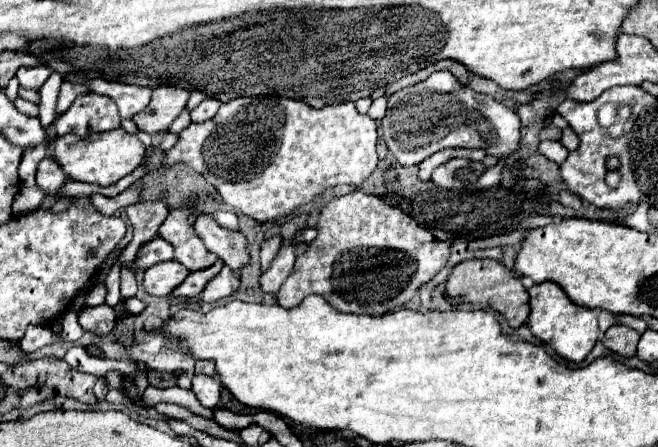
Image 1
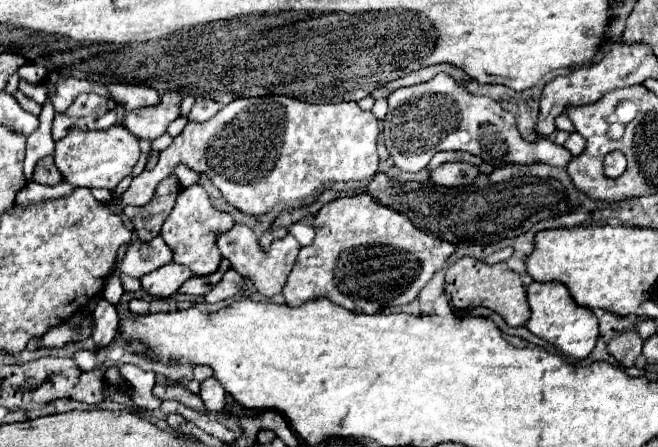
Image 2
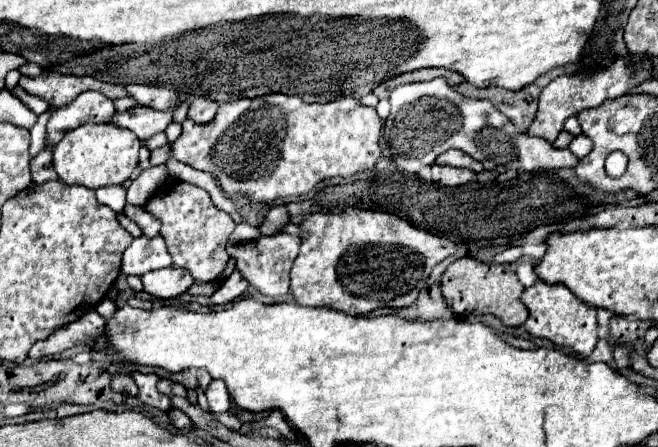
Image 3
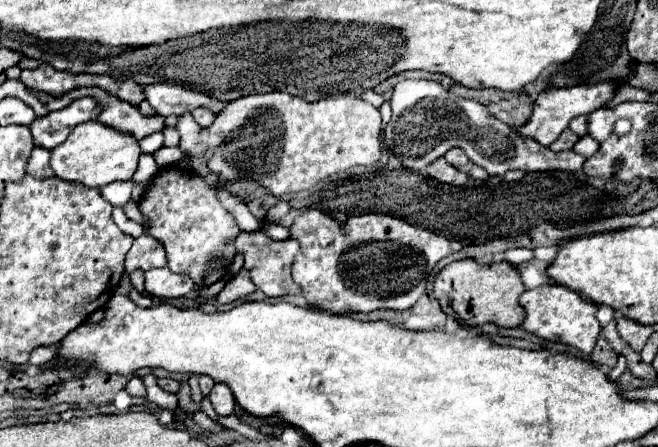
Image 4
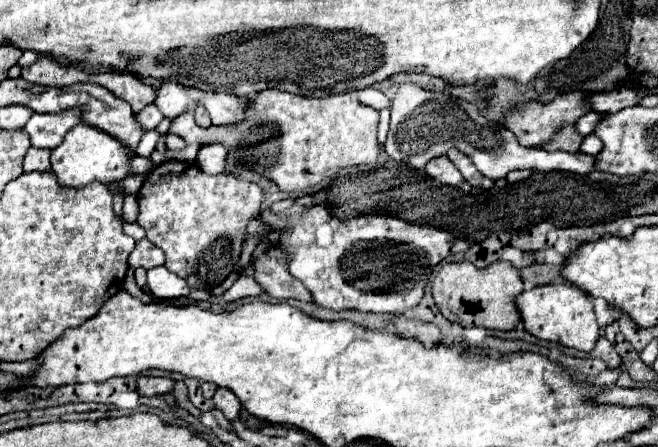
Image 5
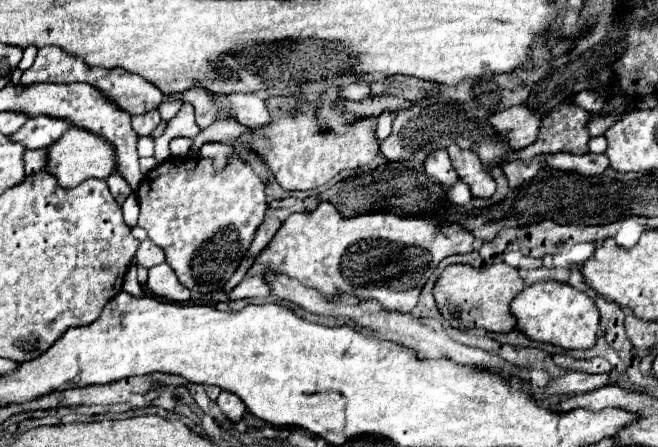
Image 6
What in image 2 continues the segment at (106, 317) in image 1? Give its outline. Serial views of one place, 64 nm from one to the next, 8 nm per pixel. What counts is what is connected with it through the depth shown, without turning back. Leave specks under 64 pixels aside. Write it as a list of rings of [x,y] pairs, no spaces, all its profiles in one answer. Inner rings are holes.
[[[103,298],[92,312],[92,317],[96,322],[94,334],[92,334],[96,342],[96,350],[106,348],[116,336],[116,322],[118,322],[116,307]]]

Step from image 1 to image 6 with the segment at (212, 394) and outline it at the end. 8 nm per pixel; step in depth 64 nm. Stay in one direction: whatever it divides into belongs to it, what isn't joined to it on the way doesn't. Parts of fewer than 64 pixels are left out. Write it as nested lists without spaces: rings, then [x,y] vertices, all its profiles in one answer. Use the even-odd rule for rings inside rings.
[[[222,392],[216,400],[216,404],[220,406],[220,410],[224,412],[224,416],[230,420],[230,422],[240,422],[242,416],[244,416],[244,410],[246,410],[246,404],[232,392]]]

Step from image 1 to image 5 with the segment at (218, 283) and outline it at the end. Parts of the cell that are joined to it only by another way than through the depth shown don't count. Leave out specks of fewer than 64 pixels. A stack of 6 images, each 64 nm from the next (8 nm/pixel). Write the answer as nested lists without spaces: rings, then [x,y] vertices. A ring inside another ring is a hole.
[[[248,266],[242,272],[242,276],[232,284],[232,288],[224,292],[224,300],[234,302],[234,300],[240,300],[240,298],[246,298],[246,296],[260,296],[260,294],[262,294],[262,288],[254,280],[254,268]]]

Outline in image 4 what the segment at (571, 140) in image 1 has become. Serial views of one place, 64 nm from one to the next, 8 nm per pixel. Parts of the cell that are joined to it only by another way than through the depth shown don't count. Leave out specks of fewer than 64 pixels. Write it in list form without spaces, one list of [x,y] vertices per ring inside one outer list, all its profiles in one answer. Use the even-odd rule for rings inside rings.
[[[584,136],[584,138],[580,138],[580,140],[576,142],[574,152],[578,152],[578,154],[582,154],[582,156],[590,158],[598,148],[600,148],[600,144],[598,144],[592,136]]]

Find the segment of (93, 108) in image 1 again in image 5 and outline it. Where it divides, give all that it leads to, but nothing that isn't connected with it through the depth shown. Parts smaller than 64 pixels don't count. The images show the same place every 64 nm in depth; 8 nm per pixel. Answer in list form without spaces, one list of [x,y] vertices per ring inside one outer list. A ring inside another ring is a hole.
[[[60,112],[60,114],[34,114],[24,130],[30,136],[34,148],[56,148],[64,134],[74,128],[80,120],[76,120],[76,112]]]

